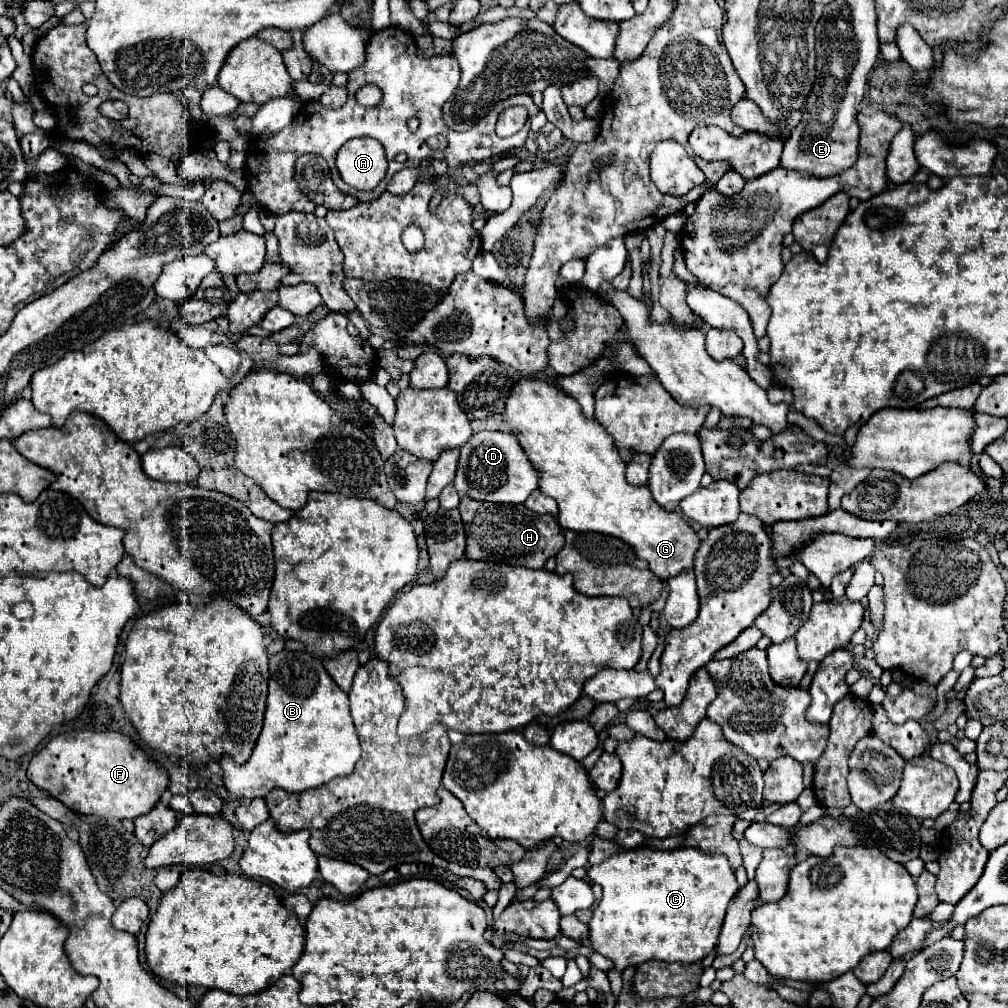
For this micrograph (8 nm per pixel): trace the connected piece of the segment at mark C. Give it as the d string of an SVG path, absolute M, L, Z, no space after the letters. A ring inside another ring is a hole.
M638 846L626 852L618 852L588 870L588 878L602 886L602 898L594 908L590 920L590 942L596 952L614 962L618 970L626 966L638 966L648 960L684 962L692 964L702 960L716 948L722 918L728 902L738 890L738 882L730 862L720 854L706 854L698 848L684 846L674 850L652 850Z

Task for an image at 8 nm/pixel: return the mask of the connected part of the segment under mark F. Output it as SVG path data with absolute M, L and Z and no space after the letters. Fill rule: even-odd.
M74 730L52 738L28 764L28 778L74 812L102 818L138 818L150 812L168 788L168 772L120 732Z

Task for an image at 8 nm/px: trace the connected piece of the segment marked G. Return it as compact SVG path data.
M522 378L508 396L504 420L508 430L518 438L520 446L528 454L530 462L534 462L534 466L538 468L540 490L558 502L558 524L562 528L574 532L600 532L630 544L636 550L638 558L646 560L650 564L650 570L660 580L668 580L674 574L692 570L694 554L700 546L700 538L696 536L692 526L684 522L680 514L662 510L654 502L654 498L650 498L650 490L646 486L632 486L626 482L626 464L622 462L614 446L614 438L610 438L610 434L600 422L586 418L580 404L572 396L568 396L558 386L548 384L546 380Z

